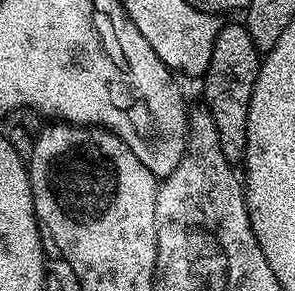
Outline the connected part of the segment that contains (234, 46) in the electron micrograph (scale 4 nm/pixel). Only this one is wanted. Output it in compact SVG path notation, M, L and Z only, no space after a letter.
M225 23L214 42L213 56L210 58L208 71L202 77L205 100L203 103L214 118L222 154L233 166L239 165L246 154L248 107L254 90L254 82L260 73L261 63L261 53L256 51L247 27L243 23Z

